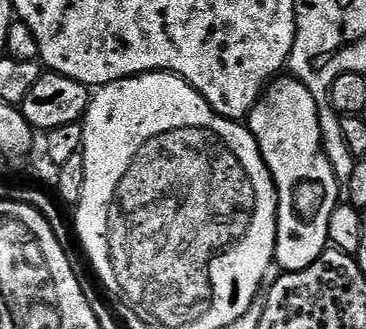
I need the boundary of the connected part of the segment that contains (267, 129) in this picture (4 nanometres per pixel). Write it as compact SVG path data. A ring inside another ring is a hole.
M282 76L275 79L272 83L267 85L267 88L263 91L262 96L256 101L253 108L250 110L248 117L248 127L251 136L254 138L257 152L262 156L262 160L266 164L266 168L270 171L270 176L274 179L274 190L276 193L276 215L278 218L278 233L276 234L276 246L274 247L274 264L277 267L282 267L283 273L287 272L299 272L304 270L308 266L312 266L322 257L322 253L327 251L328 248L328 218L332 211L332 203L330 199L334 195L339 195L340 192L340 181L337 176L334 175L334 168L330 164L330 160L326 157L324 151L324 120L318 117L318 100L317 97L313 96L303 83L291 76Z

